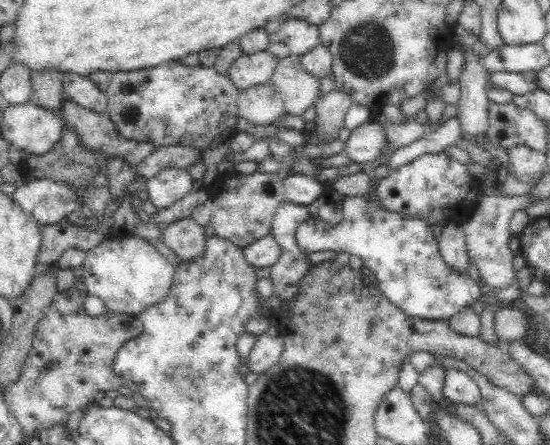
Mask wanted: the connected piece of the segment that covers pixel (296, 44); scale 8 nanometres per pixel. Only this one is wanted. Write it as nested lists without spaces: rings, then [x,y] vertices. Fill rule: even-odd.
[[[294,18],[282,19],[272,39],[286,44],[289,54],[300,56],[319,44],[318,25]]]

